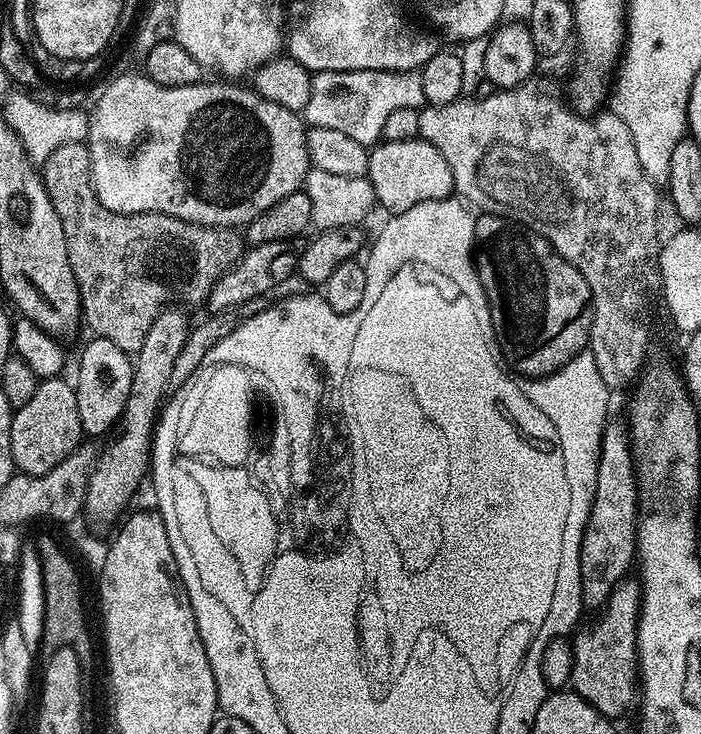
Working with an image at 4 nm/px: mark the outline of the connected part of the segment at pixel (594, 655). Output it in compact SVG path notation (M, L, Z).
M622 579L610 594L608 603L595 613L596 620L590 621L584 629L581 627L572 644L571 687L582 699L590 702L594 710L609 718L622 715L631 706L632 699L638 696L636 631L640 625L641 599L641 581Z

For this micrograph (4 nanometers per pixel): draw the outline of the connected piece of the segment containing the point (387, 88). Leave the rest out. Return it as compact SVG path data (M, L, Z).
M346 70L345 72L313 72L310 102L302 116L311 127L339 130L372 146L382 137L382 126L393 110L420 108L425 103L419 71L387 72L386 70Z

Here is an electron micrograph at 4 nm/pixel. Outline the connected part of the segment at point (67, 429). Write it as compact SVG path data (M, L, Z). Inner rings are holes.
M64 378L41 379L34 398L12 417L12 463L25 476L44 476L80 447L83 436L75 387Z

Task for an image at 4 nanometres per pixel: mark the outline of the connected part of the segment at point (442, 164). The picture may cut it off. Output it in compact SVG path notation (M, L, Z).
M423 138L407 140L406 142L384 140L377 143L368 154L367 177L374 186L374 194L376 195L379 207L381 209L384 207L388 214L405 212L410 210L410 206L418 206L418 202L447 200L454 192L452 187L452 171L446 162L446 158L442 158L439 150L429 140Z

